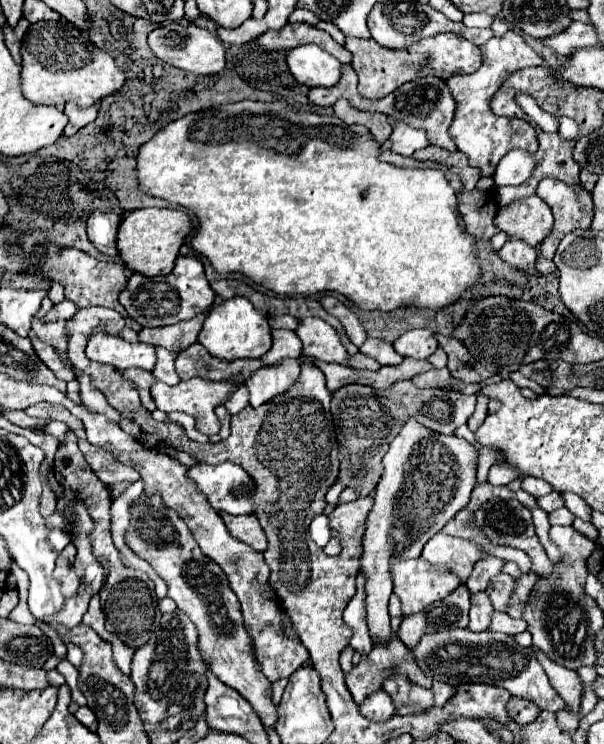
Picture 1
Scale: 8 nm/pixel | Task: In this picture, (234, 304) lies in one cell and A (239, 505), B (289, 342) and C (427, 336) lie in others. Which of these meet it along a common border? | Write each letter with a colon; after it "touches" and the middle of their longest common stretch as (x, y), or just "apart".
A: apart
B: touches (270, 346)
C: apart

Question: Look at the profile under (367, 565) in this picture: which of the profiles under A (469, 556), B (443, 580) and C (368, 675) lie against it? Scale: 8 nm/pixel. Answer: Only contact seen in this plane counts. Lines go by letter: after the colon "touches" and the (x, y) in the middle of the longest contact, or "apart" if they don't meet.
A: touches (428, 541)
B: touches (393, 565)
C: touches (391, 634)

